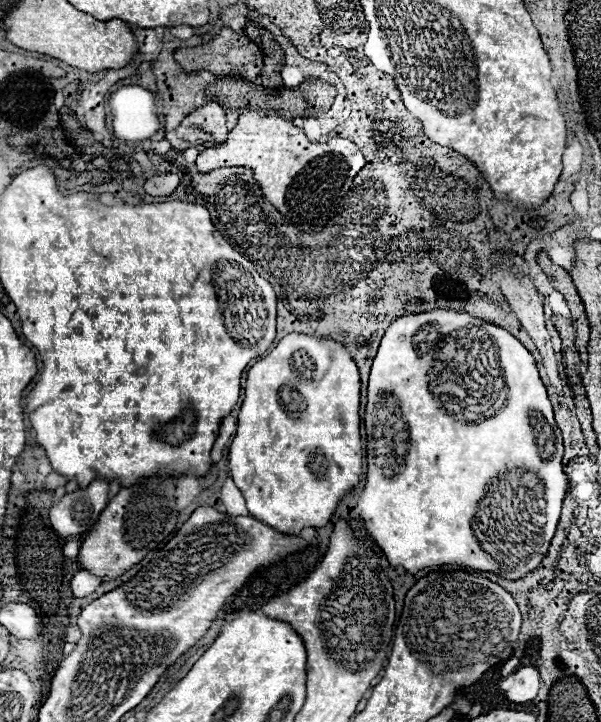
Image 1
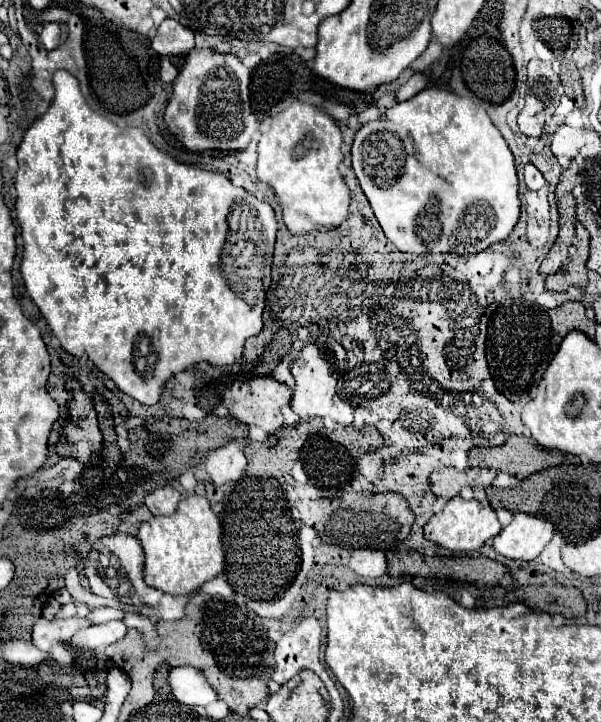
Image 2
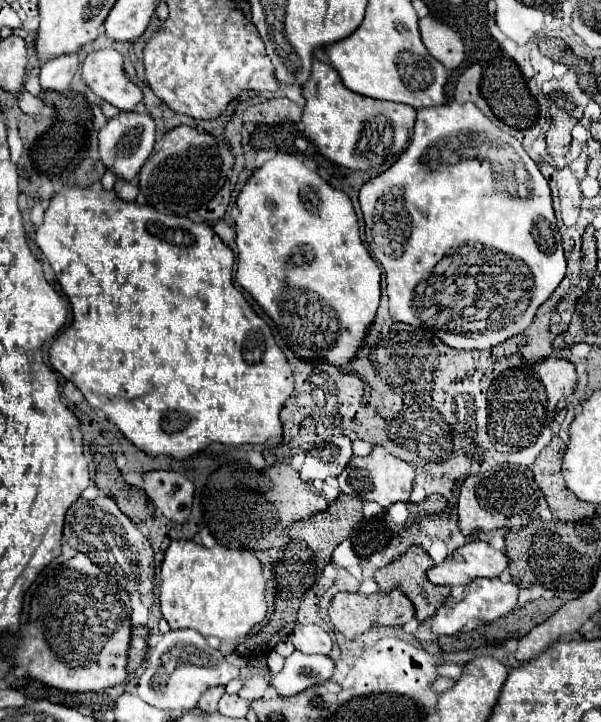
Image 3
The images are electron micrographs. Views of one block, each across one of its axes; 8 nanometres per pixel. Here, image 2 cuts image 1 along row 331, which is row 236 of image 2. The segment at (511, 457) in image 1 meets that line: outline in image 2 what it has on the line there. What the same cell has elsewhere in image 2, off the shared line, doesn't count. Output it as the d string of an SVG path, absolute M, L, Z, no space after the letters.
M424 88L416 96L412 96L406 102L398 102L396 106L388 108L378 120L366 122L352 144L352 168L354 174L366 194L366 198L372 204L372 210L376 214L376 220L380 222L386 238L402 252L414 252L414 254L438 254L438 252L454 252L454 254L474 254L484 248L488 248L494 242L504 240L512 228L518 222L520 216L520 200L518 200L518 178L516 178L516 168L514 168L514 156L504 142L500 130L492 124L490 116L486 114L484 108L474 104L470 98L458 96L454 92L448 92L444 88Z

